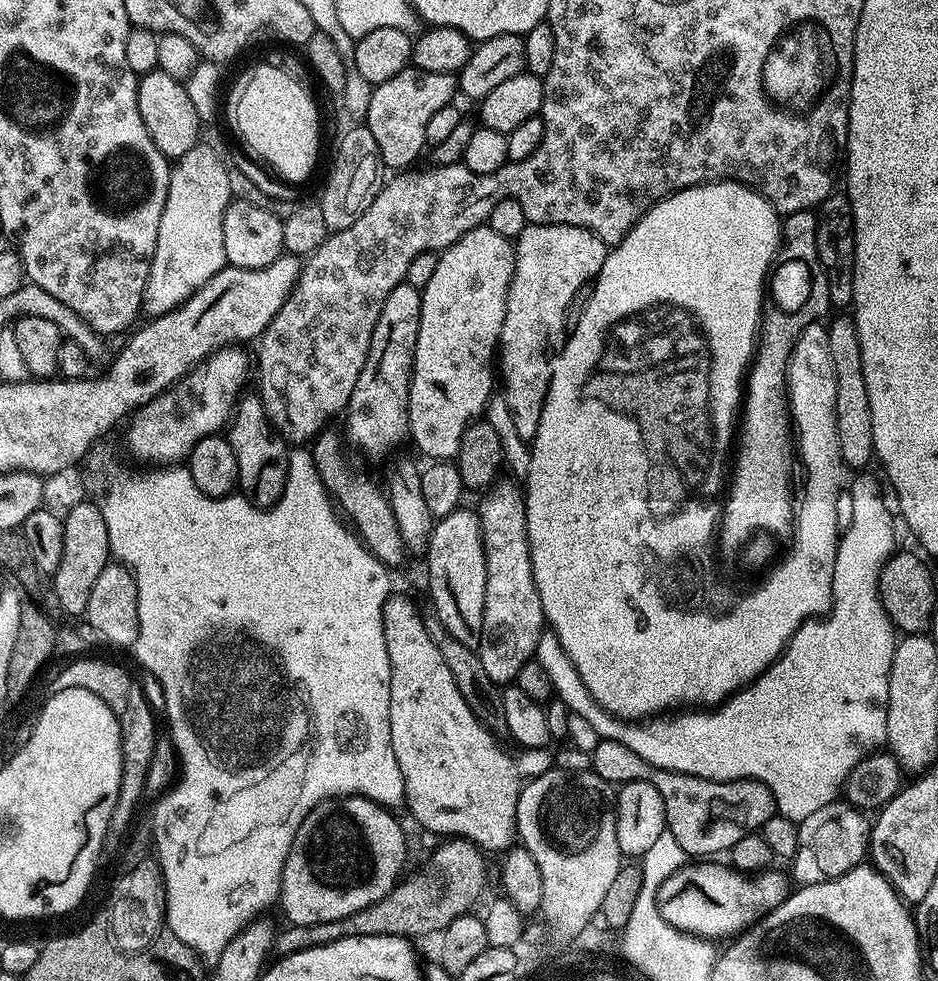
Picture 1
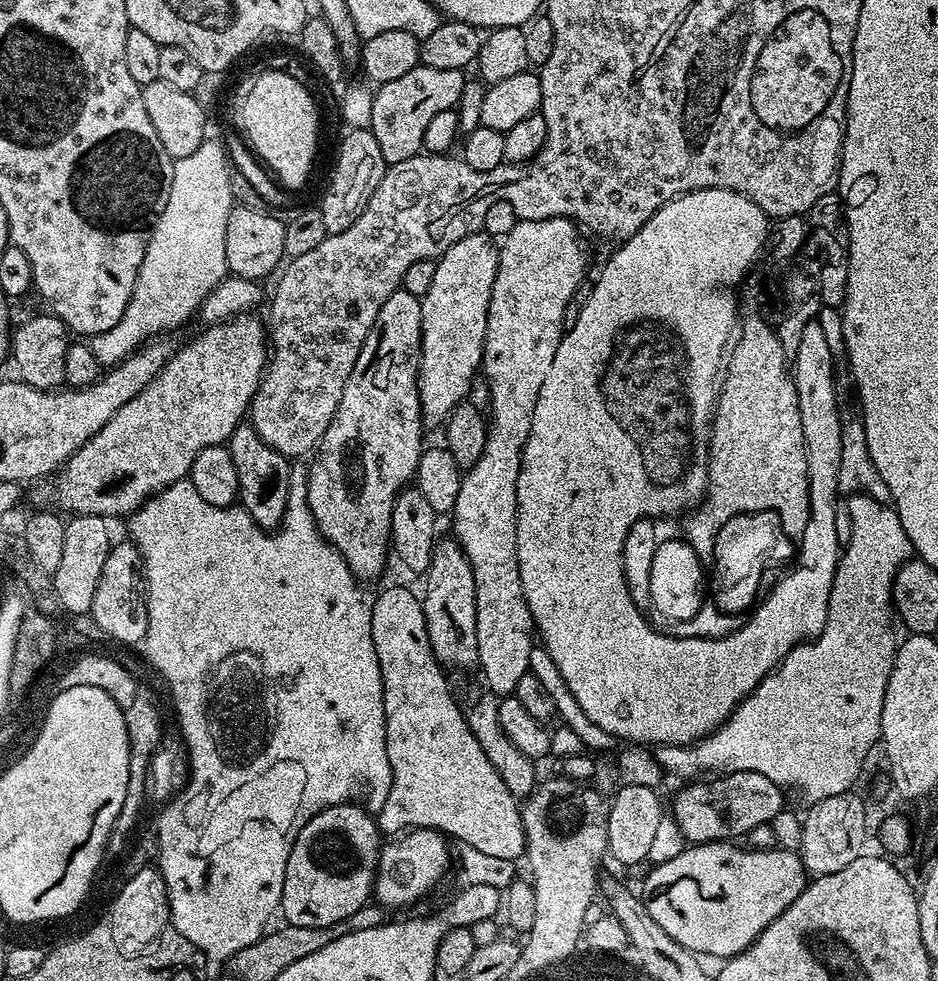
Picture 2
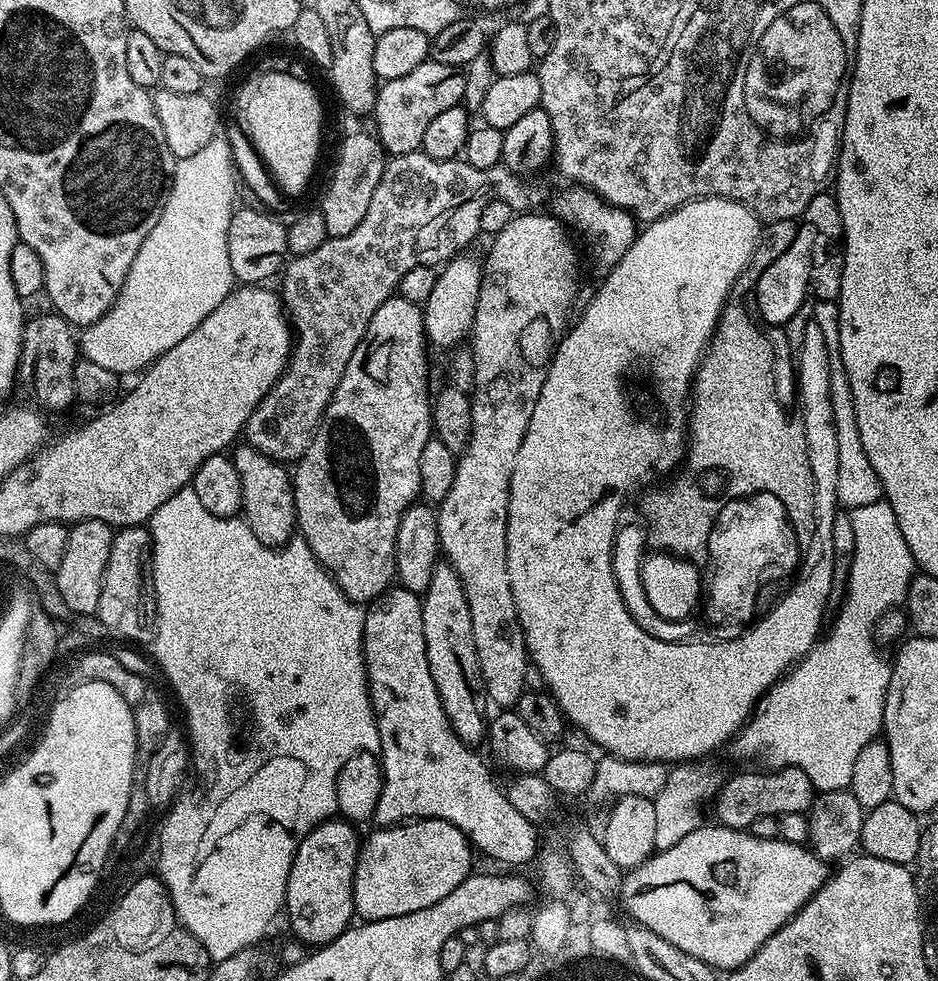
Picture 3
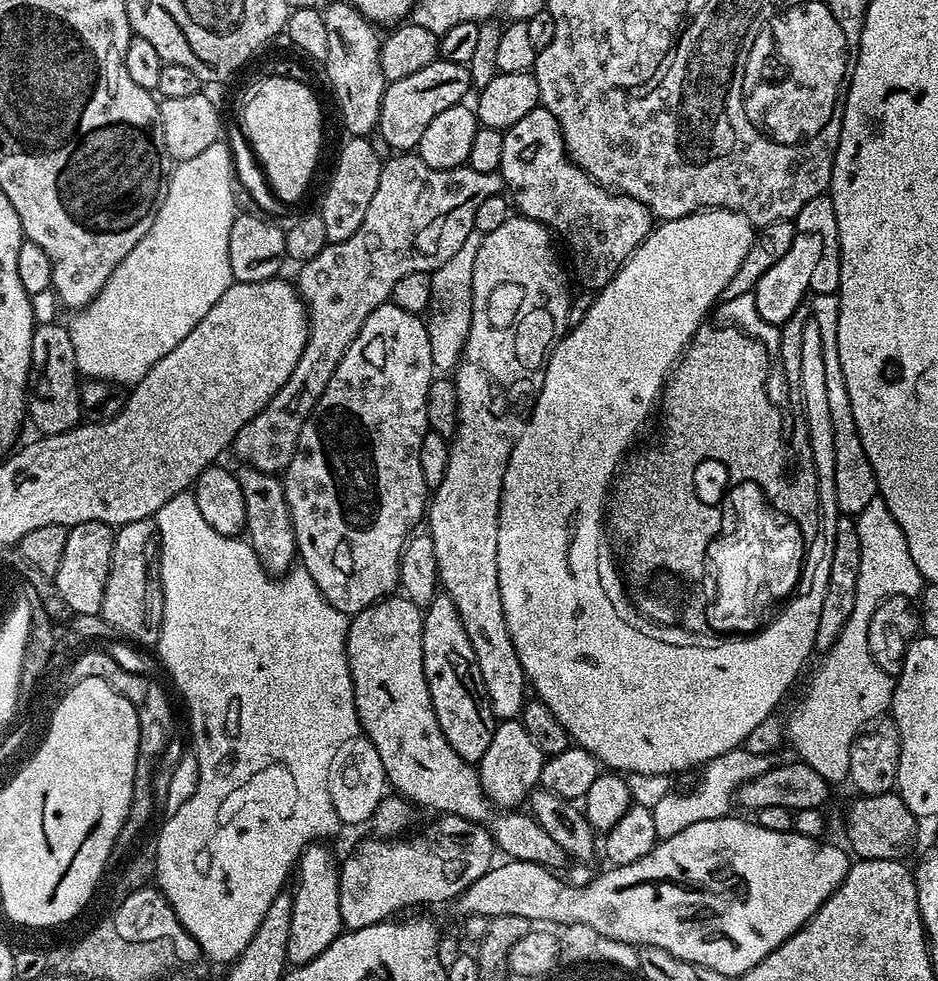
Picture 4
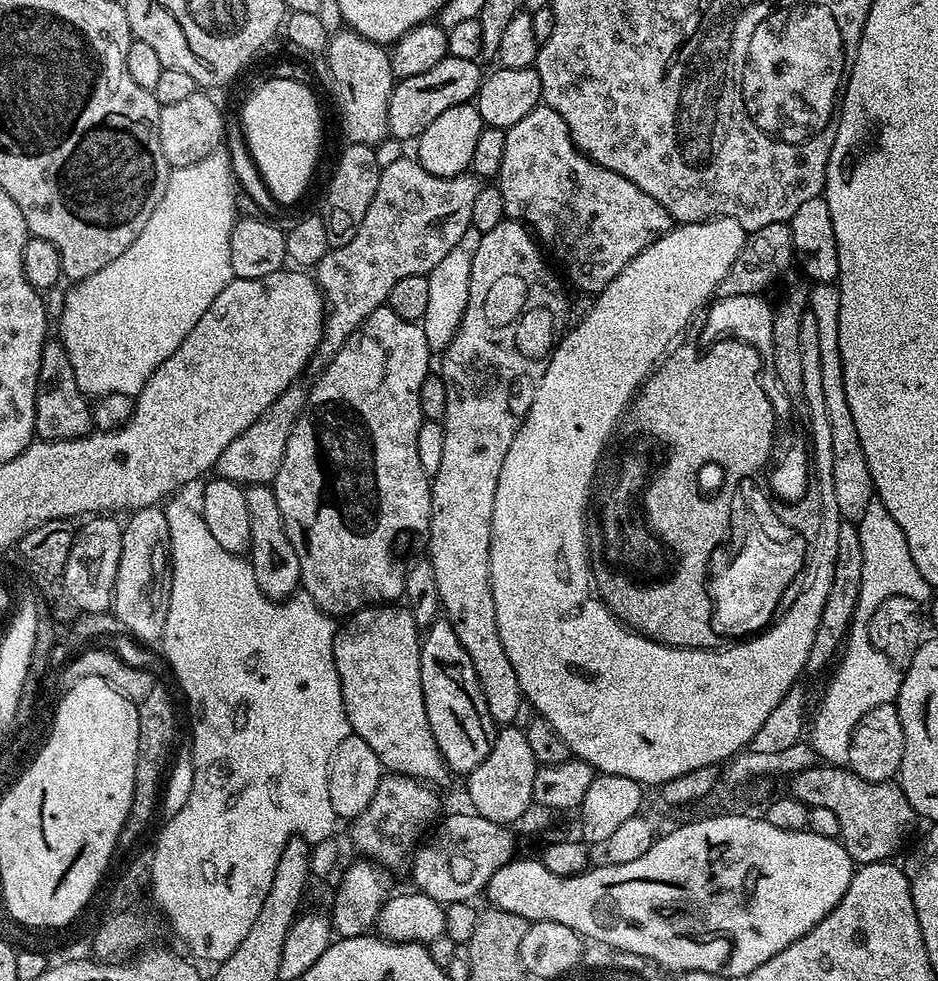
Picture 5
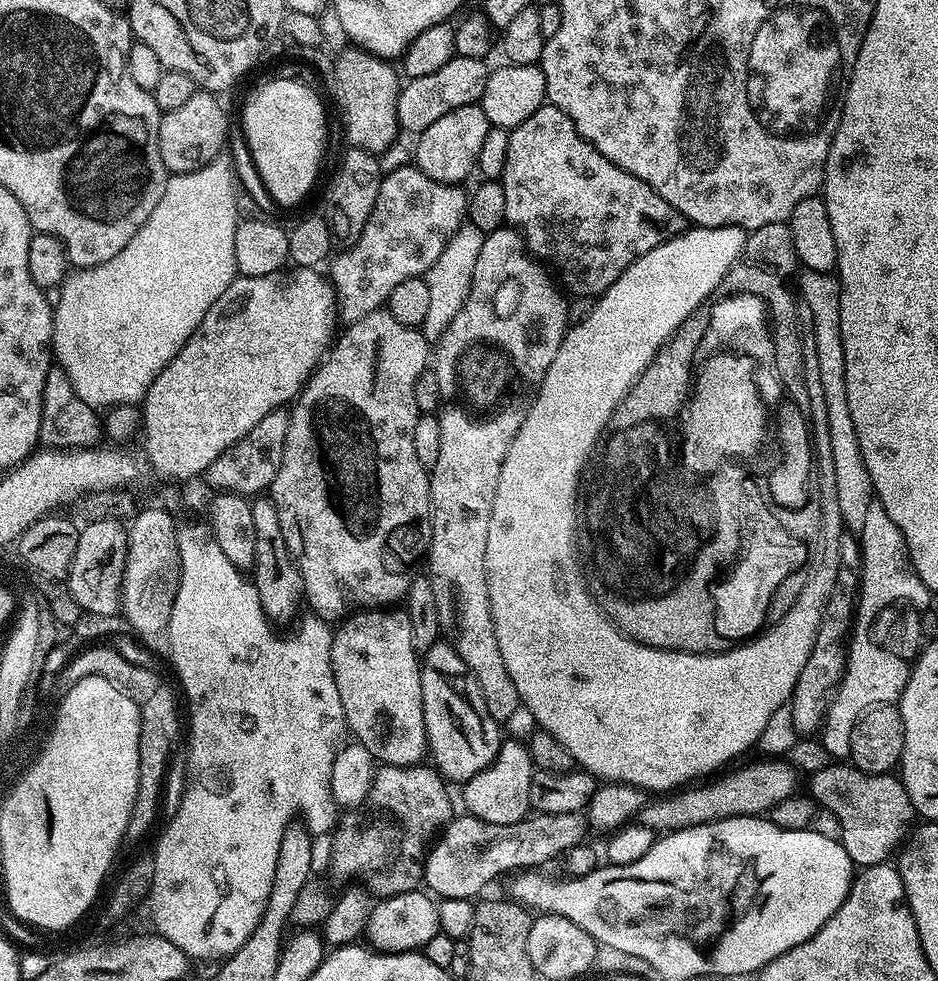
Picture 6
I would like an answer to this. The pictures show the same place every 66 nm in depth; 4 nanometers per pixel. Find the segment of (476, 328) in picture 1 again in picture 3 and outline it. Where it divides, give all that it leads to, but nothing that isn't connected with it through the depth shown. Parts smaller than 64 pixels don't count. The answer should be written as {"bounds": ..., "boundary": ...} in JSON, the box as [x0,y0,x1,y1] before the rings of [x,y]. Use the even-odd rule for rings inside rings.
{"bounds":[422,254,484,349],"boundary":[[[457,254],[439,269],[434,282],[434,291],[422,305],[426,340],[433,349],[452,347],[455,349],[460,346],[455,344],[460,344],[463,340],[465,343],[472,331],[472,323],[476,321],[476,303],[484,274],[481,261],[468,255]]]}

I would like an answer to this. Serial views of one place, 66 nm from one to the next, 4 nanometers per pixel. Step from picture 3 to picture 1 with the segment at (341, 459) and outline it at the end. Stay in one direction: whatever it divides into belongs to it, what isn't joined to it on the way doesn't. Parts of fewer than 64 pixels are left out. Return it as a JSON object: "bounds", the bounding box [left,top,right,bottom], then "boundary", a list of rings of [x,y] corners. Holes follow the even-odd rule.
{"bounds":[343,282,422,456],"boundary":[[[407,282],[390,290],[390,298],[386,298],[382,314],[378,314],[362,374],[358,374],[356,389],[350,394],[343,417],[344,428],[348,431],[349,442],[368,456],[384,456],[408,436],[408,391],[422,314],[420,294],[421,289]]]}

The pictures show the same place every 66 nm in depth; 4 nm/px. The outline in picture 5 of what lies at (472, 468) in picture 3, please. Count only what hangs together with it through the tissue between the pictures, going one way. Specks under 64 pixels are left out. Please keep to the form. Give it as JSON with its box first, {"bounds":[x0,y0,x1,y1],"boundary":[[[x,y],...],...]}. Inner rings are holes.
{"bounds":[426,218,566,726],"boundary":[[[505,218],[494,230],[483,233],[478,250],[474,250],[474,263],[470,265],[470,298],[462,322],[439,357],[438,375],[446,386],[446,410],[442,421],[442,466],[438,466],[438,474],[430,480],[432,520],[426,533],[426,556],[432,561],[443,615],[450,626],[454,626],[454,634],[458,634],[458,642],[462,642],[470,662],[474,662],[486,698],[486,710],[490,710],[490,718],[498,726],[513,723],[518,706],[525,698],[518,686],[518,674],[514,674],[514,666],[510,666],[510,658],[506,658],[506,650],[502,650],[502,638],[498,638],[498,618],[494,614],[494,594],[488,577],[494,494],[498,490],[498,474],[506,450],[510,450],[510,442],[514,442],[534,402],[534,394],[546,374],[548,357],[566,328],[565,285],[555,271],[548,269],[547,263],[536,237],[519,220]]]}

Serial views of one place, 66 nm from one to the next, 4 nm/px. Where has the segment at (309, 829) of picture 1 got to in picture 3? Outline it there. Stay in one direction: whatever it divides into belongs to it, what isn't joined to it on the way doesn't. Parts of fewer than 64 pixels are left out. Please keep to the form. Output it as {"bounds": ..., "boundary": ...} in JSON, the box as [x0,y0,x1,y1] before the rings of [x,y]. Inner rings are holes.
{"bounds":[284,818,361,946],"boundary":[[[333,818],[324,821],[298,846],[298,850],[292,859],[290,866],[290,878],[286,882],[286,898],[284,899],[284,908],[286,916],[288,912],[288,924],[293,928],[295,939],[308,946],[323,946],[328,944],[334,938],[338,938],[345,932],[354,920],[354,909],[352,907],[352,883],[356,861],[360,856],[361,837],[356,837],[358,830],[355,823],[349,822],[343,818]]]}

